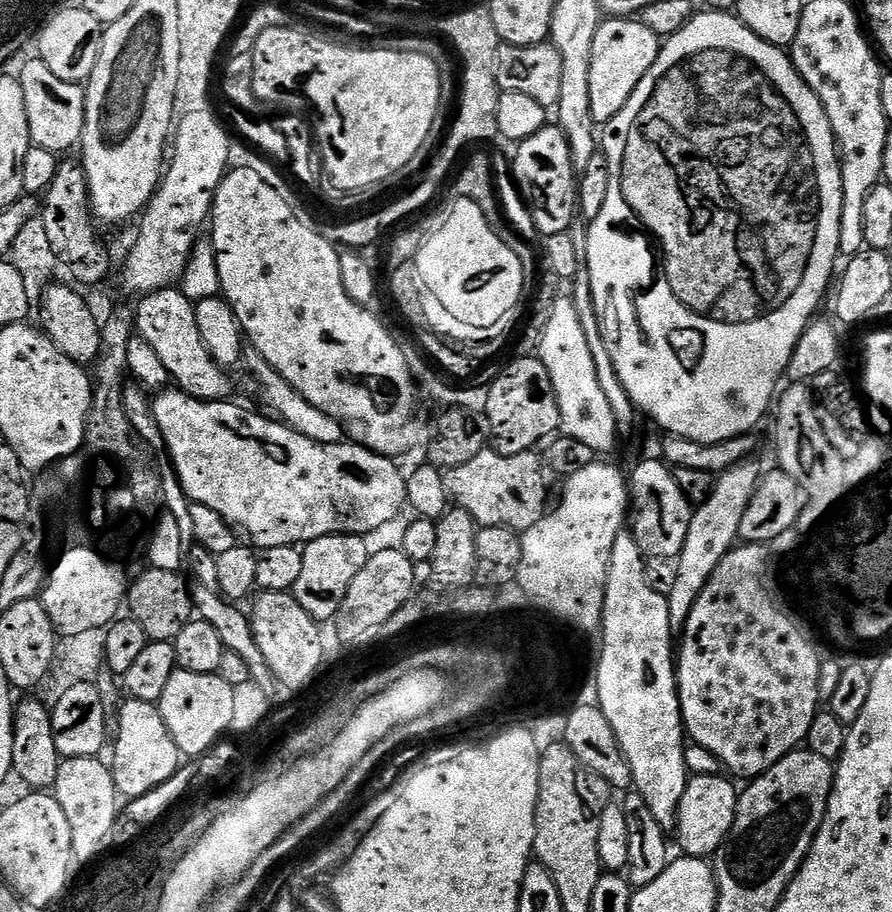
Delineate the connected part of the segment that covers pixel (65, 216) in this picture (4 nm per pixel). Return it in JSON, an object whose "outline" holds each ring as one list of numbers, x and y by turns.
{"outline":[[65,159,61,163,58,174,54,174,54,182,50,182,48,191,42,196,42,219,45,224,47,237,50,238,50,246,53,247,59,263,77,280,75,283,80,284,100,284,107,278,108,272,113,271,113,266,108,258,107,247,96,237,97,221,92,214,92,201,88,198,88,179,84,173,83,163]]}

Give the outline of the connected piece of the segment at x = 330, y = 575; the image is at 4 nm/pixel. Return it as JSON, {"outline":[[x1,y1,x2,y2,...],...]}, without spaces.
{"outline":[[341,534,338,536,320,537,305,543,302,548,302,570,298,573,298,580,294,582,291,594,317,622,331,621,340,611,342,602,346,598,346,590,350,590,350,582,366,566,369,554,360,534]]}

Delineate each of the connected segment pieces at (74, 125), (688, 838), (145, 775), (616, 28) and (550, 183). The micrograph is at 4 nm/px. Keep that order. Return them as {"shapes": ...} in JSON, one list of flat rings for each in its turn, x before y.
{"shapes":[[[39,58,28,60,18,69,22,82,22,95,26,98,26,118,30,122,30,138,33,145,57,154,68,152,79,145,84,133,84,94,85,89,74,82,62,82,54,78]],[[693,775,689,779,680,803,676,806,676,840,680,843,680,852,685,856,697,858,711,857,726,838,736,813,737,789,732,789,733,781,723,775]],[[125,699,120,706,115,739,110,767,116,791,121,797,133,798,147,794,166,783,182,765,178,746,174,738,170,738,170,730,166,730,166,722,162,722,162,714,156,704]],[[608,18,598,26,594,34,594,50,590,54,590,70,588,71,588,85,590,86,590,114,596,119,597,125,603,126,613,120,626,106,630,94,642,82,646,70,654,66,660,53,661,37,654,34,654,30,646,30,646,26,638,18]],[[545,126,538,134,530,134,530,138,519,141,515,148,512,176,520,187,520,196,525,200,521,201,532,215,537,233,547,238,569,231,578,220,578,173,566,134,558,126]]]}

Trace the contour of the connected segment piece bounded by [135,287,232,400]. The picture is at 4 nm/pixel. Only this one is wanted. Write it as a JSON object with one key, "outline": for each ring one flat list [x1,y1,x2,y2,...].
{"outline":[[175,287,149,292,141,300,144,301,135,305,135,331,154,346,175,387,199,400,228,400,232,392,232,380,228,377,231,375,206,350,202,334,198,334,193,301,187,300]]}

